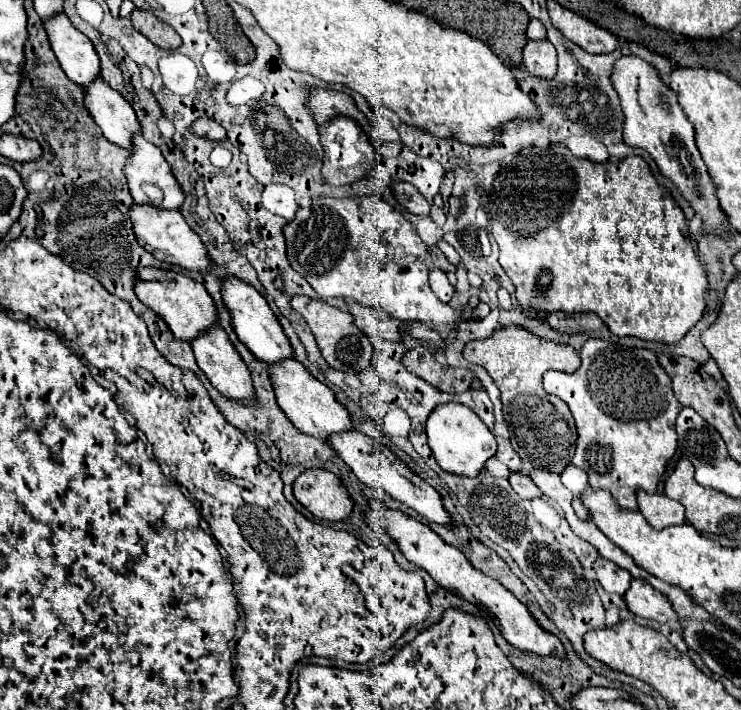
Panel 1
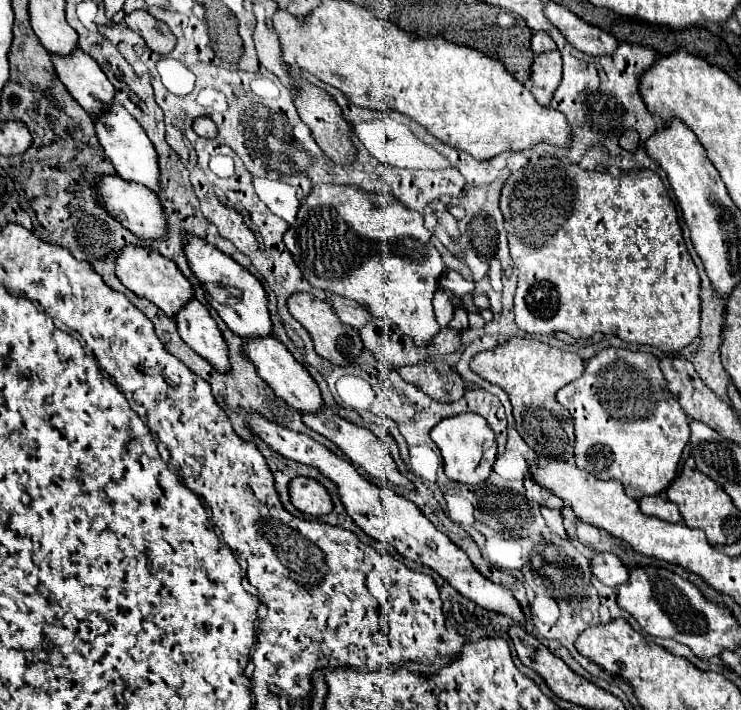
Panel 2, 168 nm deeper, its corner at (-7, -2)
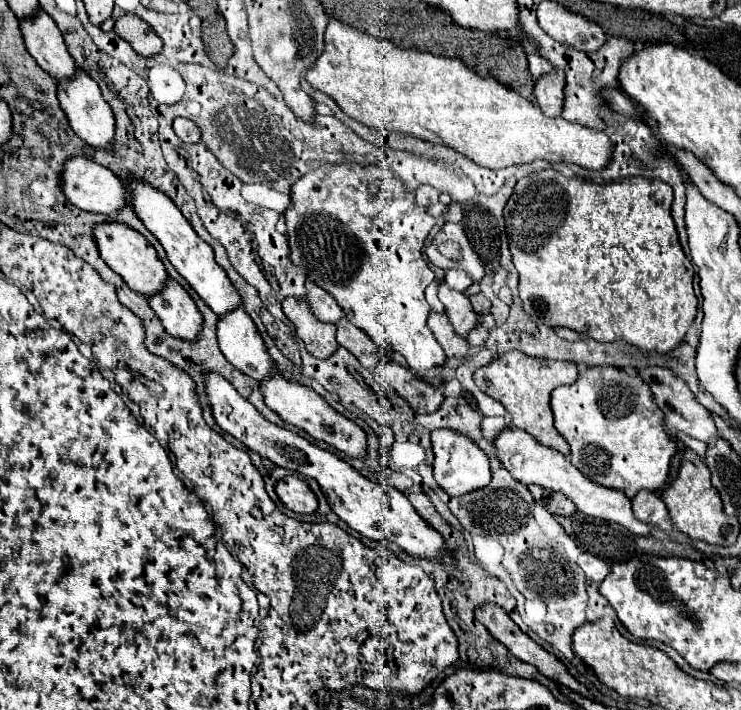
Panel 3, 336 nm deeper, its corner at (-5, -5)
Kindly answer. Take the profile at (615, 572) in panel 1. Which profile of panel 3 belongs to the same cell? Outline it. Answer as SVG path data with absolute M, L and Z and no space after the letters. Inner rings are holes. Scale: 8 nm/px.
M581 553L577 563L583 569L583 573L587 575L587 579L591 579L595 583L601 583L607 577L607 573L609 573L609 565L605 561L593 557L591 553Z

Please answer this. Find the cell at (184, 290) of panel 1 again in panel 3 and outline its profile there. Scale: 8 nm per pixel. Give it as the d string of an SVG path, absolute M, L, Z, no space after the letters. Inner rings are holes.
M111 221L111 223L97 223L95 229L95 243L97 243L97 249L99 249L99 255L101 259L115 271L123 277L123 281L143 293L145 297L157 293L163 289L165 285L165 279L167 279L167 271L165 271L165 265L161 263L161 259L157 257L155 249L151 247L151 243L141 235L137 233L135 229L123 225L123 223L117 223L117 221Z

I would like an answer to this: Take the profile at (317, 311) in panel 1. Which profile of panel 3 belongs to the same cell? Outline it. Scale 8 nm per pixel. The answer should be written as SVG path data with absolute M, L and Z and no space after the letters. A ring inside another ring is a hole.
M287 297L281 303L281 309L283 309L285 317L295 325L297 335L303 339L307 351L313 357L327 359L329 355L333 355L337 351L337 347L339 347L339 343L335 339L337 327L333 323L319 321L309 311L309 305L303 297Z

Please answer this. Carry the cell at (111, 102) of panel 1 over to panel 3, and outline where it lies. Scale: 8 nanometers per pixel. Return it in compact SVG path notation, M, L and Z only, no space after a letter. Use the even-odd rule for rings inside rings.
M39 11L35 17L19 19L19 29L29 55L53 79L71 77L79 69L65 47L61 31L45 11Z

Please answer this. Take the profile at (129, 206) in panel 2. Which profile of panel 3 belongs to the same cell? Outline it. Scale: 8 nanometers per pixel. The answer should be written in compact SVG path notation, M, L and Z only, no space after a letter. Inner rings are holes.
M69 157L69 161L65 161L61 177L59 177L59 185L63 195L79 209L83 211L93 211L93 213L103 213L103 215L111 215L117 209L125 207L125 187L121 183L121 179L109 171L107 167L95 163L89 157Z

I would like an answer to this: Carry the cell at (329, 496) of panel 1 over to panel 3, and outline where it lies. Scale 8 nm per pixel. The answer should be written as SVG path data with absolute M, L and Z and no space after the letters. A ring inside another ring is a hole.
M289 475L289 477L279 479L275 483L275 493L277 493L279 501L295 513L305 513L307 515L307 513L313 513L317 509L315 493L297 475Z

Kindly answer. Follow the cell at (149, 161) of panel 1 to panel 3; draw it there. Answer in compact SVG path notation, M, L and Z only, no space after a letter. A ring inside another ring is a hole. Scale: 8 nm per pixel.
M85 71L77 73L77 77L73 77L73 81L57 81L57 99L59 99L63 113L69 119L71 129L77 133L77 137L81 137L85 143L89 143L93 147L109 149L109 145L113 141L113 133L115 133L113 111L105 103L103 95L99 91L99 85Z

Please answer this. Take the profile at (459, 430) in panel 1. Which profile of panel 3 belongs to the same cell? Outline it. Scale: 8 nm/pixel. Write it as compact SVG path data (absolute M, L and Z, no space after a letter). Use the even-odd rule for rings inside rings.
M435 429L431 431L431 447L435 453L433 477L447 495L457 497L457 495L465 495L489 485L491 481L489 457L469 437L463 437L451 429Z

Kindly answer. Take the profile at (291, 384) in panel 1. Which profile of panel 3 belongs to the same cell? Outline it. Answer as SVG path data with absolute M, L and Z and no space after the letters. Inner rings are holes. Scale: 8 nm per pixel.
M243 307L221 315L217 319L215 333L221 353L231 361L233 367L257 381L273 373L275 365L265 349L265 343L255 323Z

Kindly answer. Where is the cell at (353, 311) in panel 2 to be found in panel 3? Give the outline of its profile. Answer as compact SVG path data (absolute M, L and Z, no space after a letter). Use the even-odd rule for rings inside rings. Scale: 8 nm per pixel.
M307 281L307 303L311 307L311 313L321 321L337 323L343 317L343 309L333 301L333 297L329 297L325 289L313 285L311 281Z

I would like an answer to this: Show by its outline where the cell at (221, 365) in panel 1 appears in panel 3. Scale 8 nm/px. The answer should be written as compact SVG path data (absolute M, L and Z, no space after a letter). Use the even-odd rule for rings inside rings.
M167 277L165 289L161 289L161 293L155 293L153 297L147 297L147 303L155 311L167 333L187 341L197 339L203 317L197 311L191 295L177 281Z

